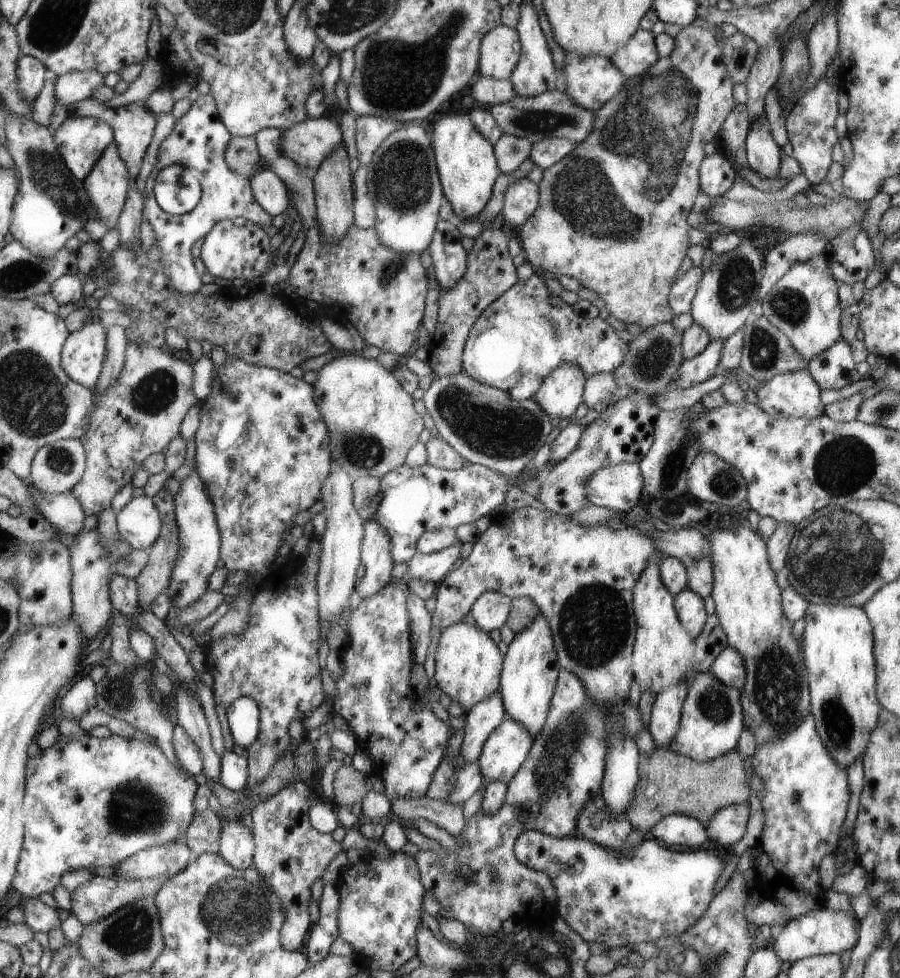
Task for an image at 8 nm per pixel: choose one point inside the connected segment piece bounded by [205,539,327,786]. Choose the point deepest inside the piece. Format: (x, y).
(274, 661)

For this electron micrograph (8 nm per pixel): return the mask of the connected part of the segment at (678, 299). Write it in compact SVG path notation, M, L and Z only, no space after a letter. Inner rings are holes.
M692 265L674 283L673 291L670 292L670 308L674 309L676 316L692 311L693 299L696 298L703 274L702 267Z

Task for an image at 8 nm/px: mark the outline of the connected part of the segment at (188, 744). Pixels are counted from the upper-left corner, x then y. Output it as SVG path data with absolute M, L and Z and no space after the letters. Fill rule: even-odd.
M175 723L172 742L175 750L174 760L180 767L192 776L202 773L204 761L200 749L178 723Z

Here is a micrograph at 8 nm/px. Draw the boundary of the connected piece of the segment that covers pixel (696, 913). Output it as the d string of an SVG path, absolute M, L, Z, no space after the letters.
M538 830L525 831L524 834L517 839L516 842L516 853L518 860L522 864L528 866L528 868L533 868L534 870L539 870L540 872L546 872L548 876L554 878L553 883L557 888L558 895L558 907L557 912L562 917L562 920L570 926L570 930L574 930L582 940L590 942L590 944L602 944L611 948L622 948L622 946L628 946L628 944L640 944L640 942L653 942L658 944L666 943L672 936L680 936L682 932L686 932L688 928L692 927L692 924L702 918L704 912L710 907L710 904L714 899L714 886L716 886L716 880L720 878L722 870L724 870L724 862L720 856L714 854L712 849L696 849L693 852L676 852L676 850L668 850L664 848L658 839L652 840L648 835L644 838L644 842L636 848L632 848L630 852L626 854L620 854L616 850L606 850L602 846L598 846L594 840L586 840L582 836L568 836L568 838L554 838L554 836L548 836L544 832Z

